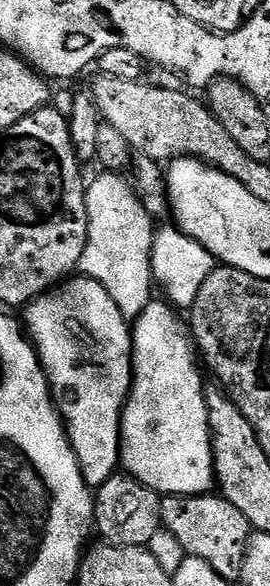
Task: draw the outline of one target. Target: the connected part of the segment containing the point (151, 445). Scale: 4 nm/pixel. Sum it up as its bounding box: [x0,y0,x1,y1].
[120,298,216,496]

